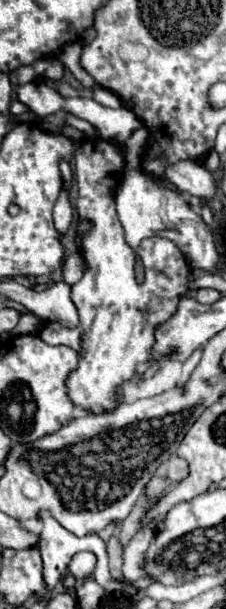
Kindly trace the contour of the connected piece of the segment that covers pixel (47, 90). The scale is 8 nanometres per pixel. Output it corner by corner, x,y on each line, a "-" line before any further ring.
28,82
24,86
18,88
18,100
28,104
30,110
40,116
46,118
58,110
64,110
64,98
50,86
46,86
44,82

